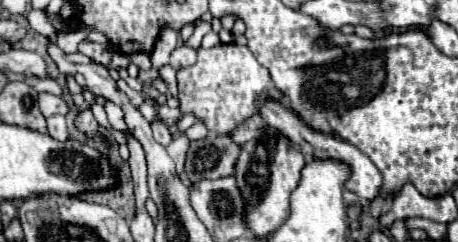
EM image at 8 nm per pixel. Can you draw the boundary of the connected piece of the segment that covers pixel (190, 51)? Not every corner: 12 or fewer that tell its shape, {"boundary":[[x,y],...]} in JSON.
{"boundary":[[179,45],[171,53],[169,65],[175,69],[191,67],[197,49]]}

